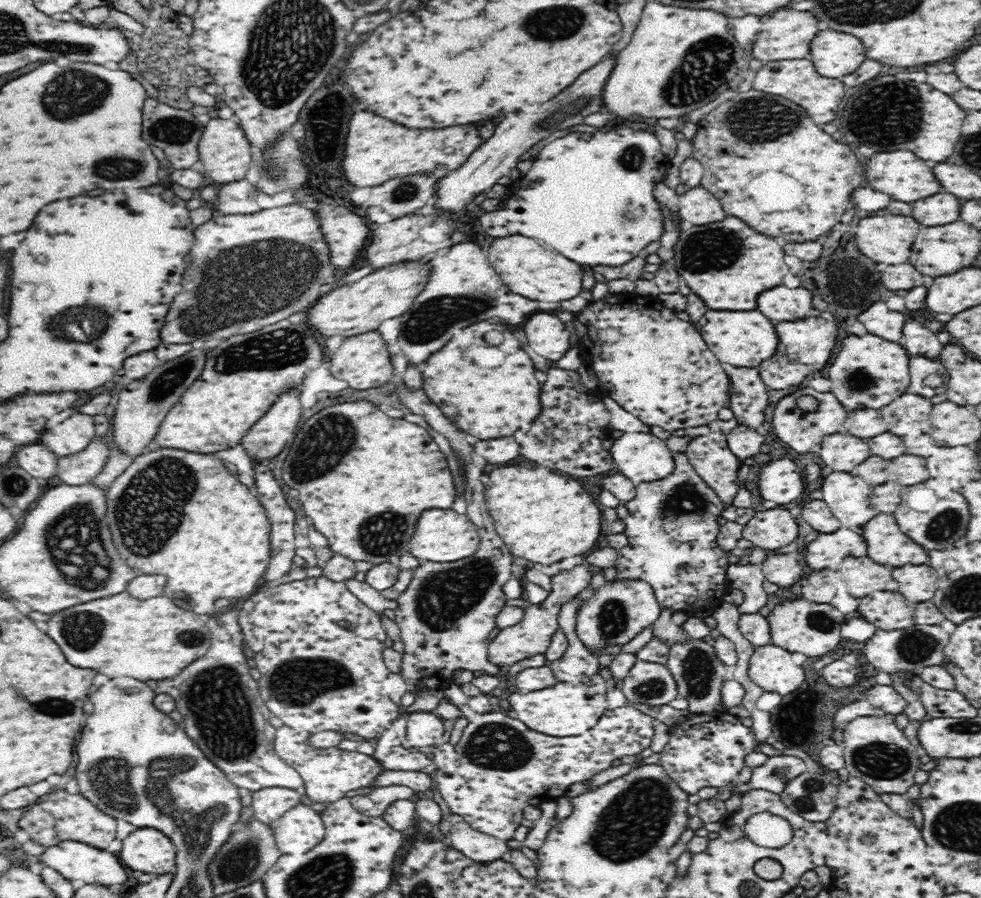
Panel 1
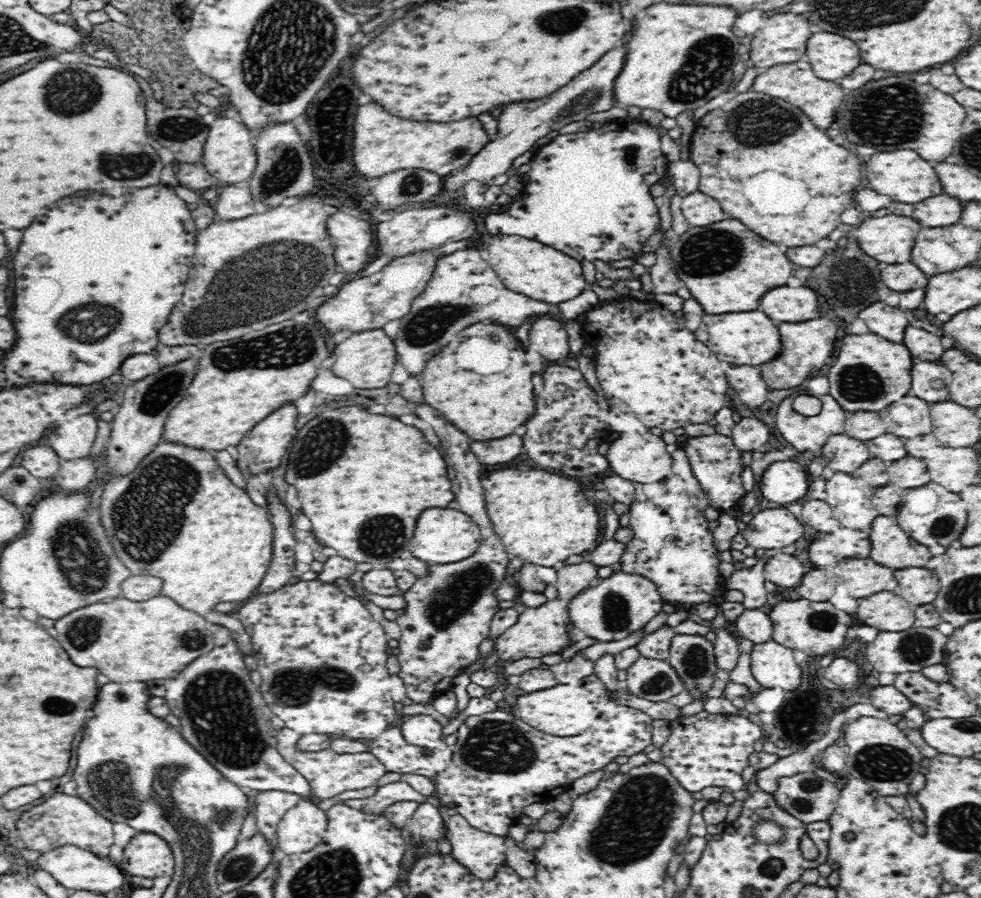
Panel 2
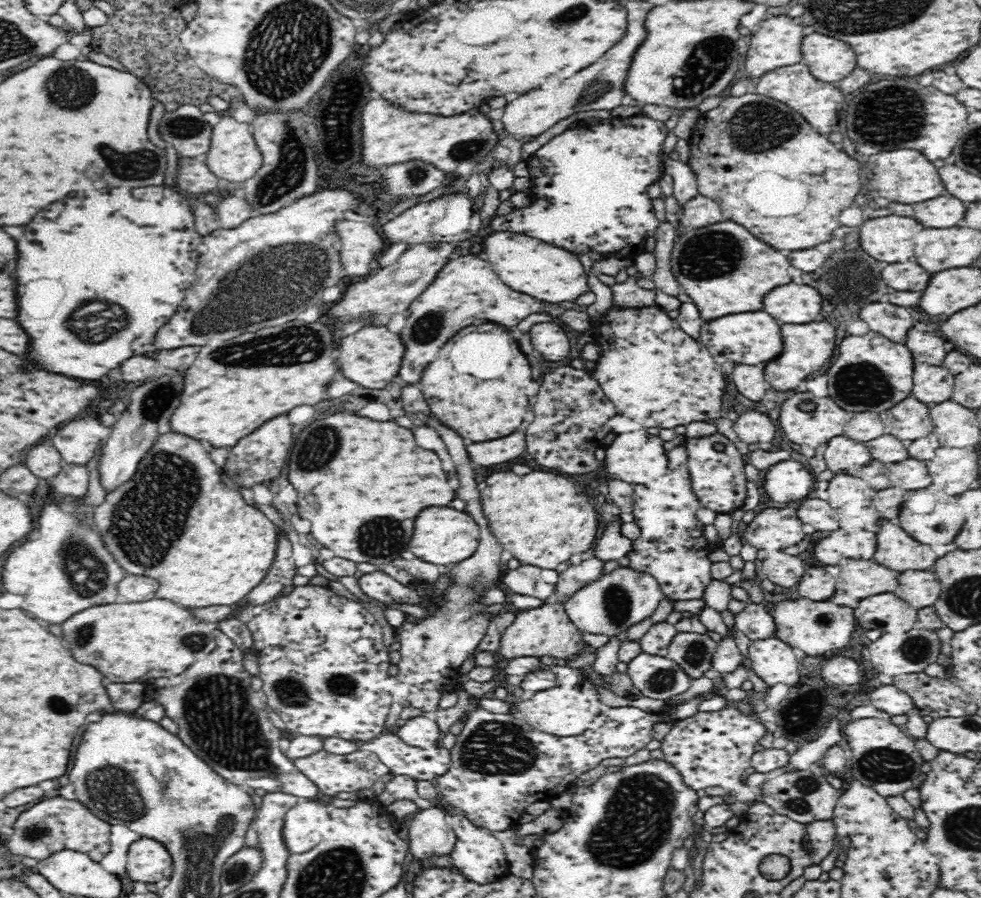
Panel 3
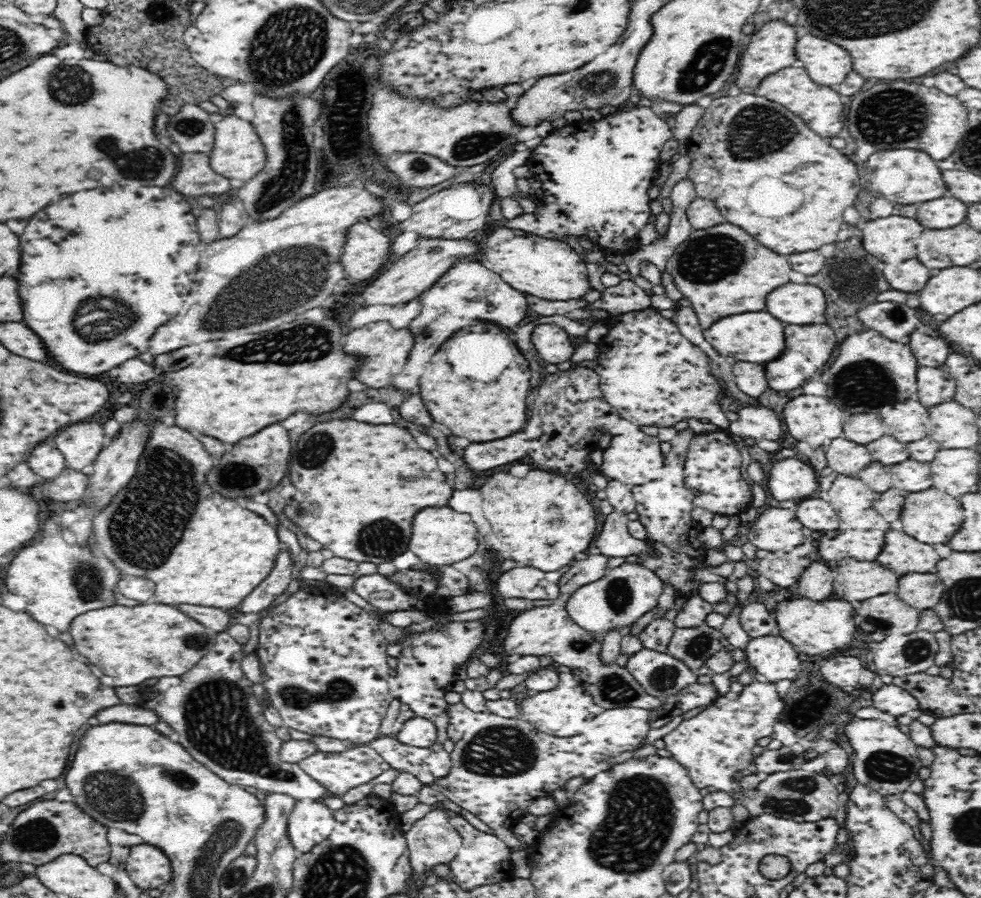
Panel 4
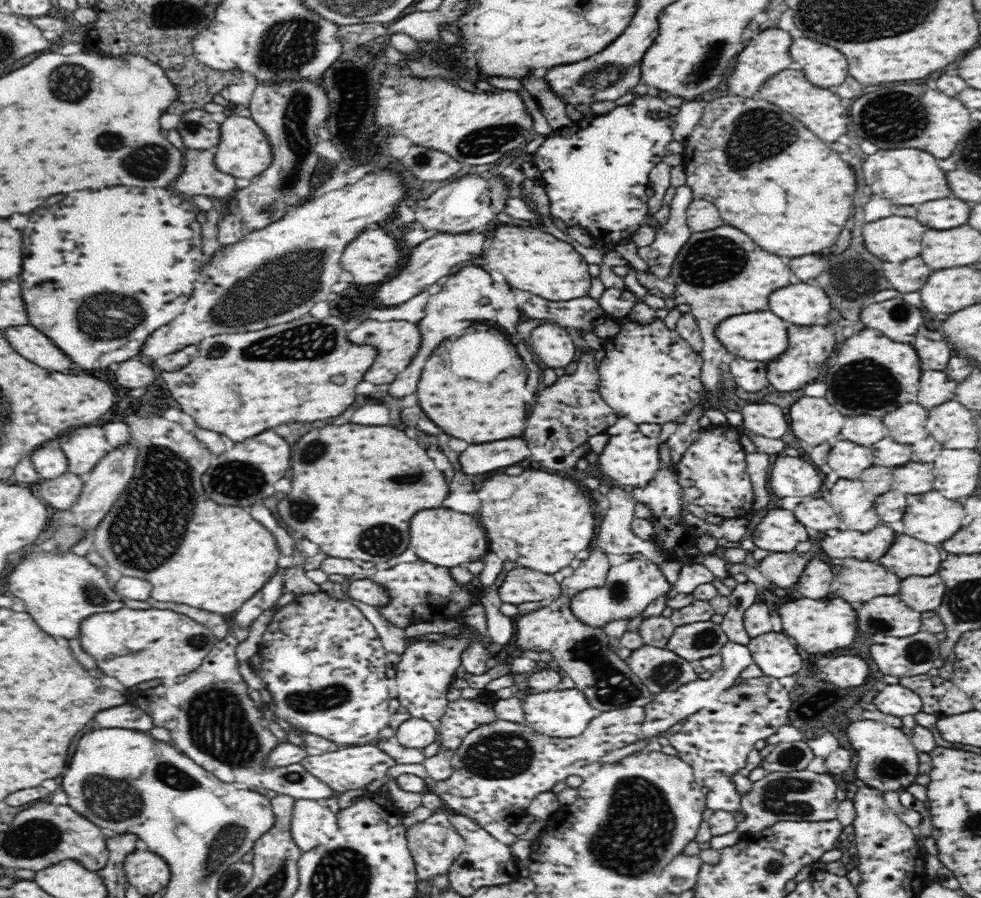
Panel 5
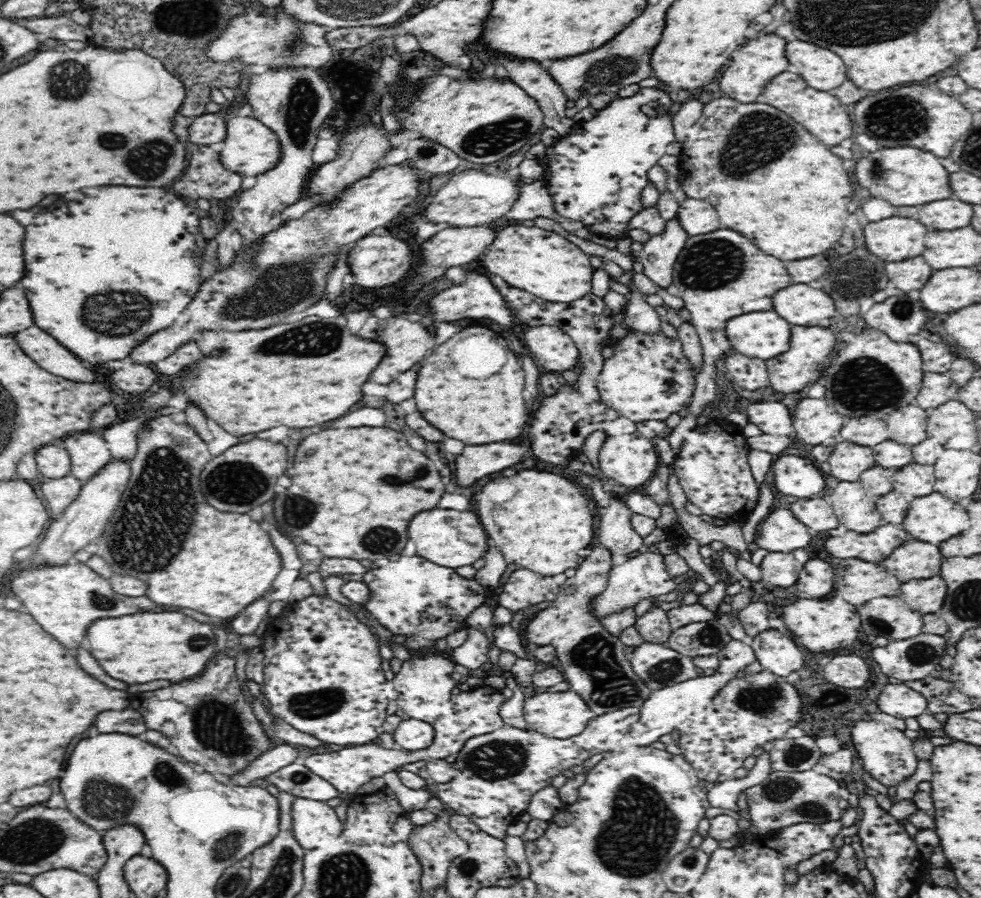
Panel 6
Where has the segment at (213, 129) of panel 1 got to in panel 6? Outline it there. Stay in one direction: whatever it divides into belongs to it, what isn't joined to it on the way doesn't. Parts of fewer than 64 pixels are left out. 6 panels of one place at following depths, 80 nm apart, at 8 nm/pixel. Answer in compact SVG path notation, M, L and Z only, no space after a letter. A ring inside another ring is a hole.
M230 114L226 122L226 138L219 157L222 167L242 176L258 176L274 168L280 158L278 135L254 118L238 118Z

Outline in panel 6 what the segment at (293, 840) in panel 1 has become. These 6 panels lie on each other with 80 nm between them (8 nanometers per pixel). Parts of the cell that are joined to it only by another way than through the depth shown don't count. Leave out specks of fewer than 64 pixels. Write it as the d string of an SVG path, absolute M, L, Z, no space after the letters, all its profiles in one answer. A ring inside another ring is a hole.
M296 797L292 806L293 834L306 851L325 846L343 830L336 812L324 801Z

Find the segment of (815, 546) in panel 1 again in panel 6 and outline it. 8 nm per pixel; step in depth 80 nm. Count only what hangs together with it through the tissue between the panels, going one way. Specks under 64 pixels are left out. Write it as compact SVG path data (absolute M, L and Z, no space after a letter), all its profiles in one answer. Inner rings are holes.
M886 524L870 534L846 532L844 536L830 536L824 546L836 558L860 558L866 562L878 562L888 558L894 548L906 540L910 540L908 532Z

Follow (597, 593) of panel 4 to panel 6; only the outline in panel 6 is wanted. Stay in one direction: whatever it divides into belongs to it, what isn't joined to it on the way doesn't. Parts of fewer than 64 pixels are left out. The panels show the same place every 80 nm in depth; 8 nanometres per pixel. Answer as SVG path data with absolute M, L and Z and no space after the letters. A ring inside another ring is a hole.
M647 551L611 568L606 588L600 592L600 595L593 596L588 611L600 621L605 616L634 609L643 600L655 599L673 591L677 592L677 582L668 575L663 556L660 553Z

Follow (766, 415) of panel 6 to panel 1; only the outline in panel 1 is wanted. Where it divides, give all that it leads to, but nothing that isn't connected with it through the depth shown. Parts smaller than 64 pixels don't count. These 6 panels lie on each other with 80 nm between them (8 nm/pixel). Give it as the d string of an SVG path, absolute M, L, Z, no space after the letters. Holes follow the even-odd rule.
M740 424L727 434L728 448L741 463L751 463L754 456L763 452L763 442L764 435Z

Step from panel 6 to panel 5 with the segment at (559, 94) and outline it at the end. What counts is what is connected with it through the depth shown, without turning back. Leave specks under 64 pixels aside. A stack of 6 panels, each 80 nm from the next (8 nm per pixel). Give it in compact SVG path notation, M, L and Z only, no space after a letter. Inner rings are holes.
M522 80L528 88L528 92L532 94L532 97L537 102L542 115L548 120L548 124L555 130L562 129L565 126L568 126L573 123L573 121L566 116L565 102L556 95L552 93L548 86L544 84L544 80L536 80L536 82L528 82L528 80Z

